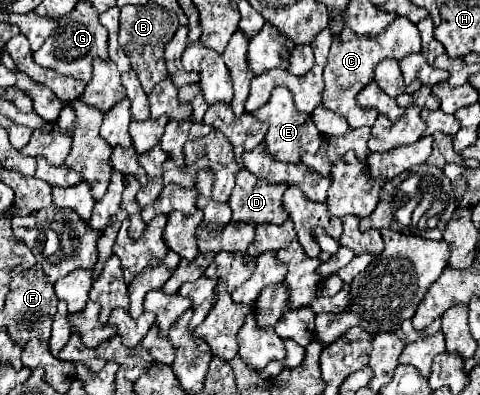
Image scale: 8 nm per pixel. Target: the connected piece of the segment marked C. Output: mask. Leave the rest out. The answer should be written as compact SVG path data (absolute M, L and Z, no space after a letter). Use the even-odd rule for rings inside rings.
M396 17L380 35L356 35L354 31L344 29L338 37L334 37L328 65L324 69L326 87L324 87L322 105L326 105L330 111L340 113L352 129L364 127L364 125L372 127L378 117L378 111L368 109L368 107L360 107L356 103L358 91L362 91L362 87L366 87L372 81L374 67L382 59L400 61L402 57L406 57L410 53L420 53L420 31L408 17Z

